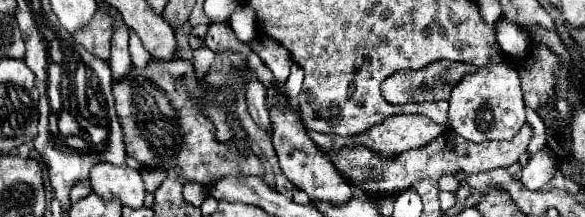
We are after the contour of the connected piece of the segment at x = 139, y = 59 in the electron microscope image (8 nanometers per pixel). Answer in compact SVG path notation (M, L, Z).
M133 30L129 32L129 52L131 52L131 60L137 68L143 68L151 60L151 54L143 48L139 36Z

